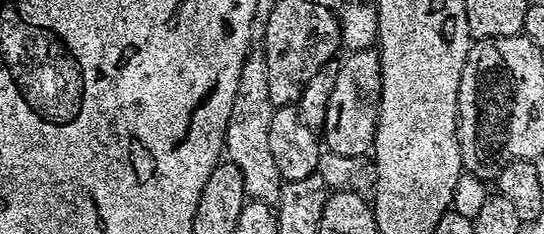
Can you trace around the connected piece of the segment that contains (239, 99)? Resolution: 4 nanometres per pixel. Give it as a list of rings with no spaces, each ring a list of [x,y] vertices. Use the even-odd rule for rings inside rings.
[[[260,48],[251,49],[244,59],[230,120],[227,121],[225,153],[227,159],[238,164],[239,171],[242,172],[245,197],[253,202],[262,202],[271,207],[275,207],[276,202],[281,198],[281,188],[284,183],[270,149],[269,132],[274,110],[270,88],[267,85],[264,51]]]

